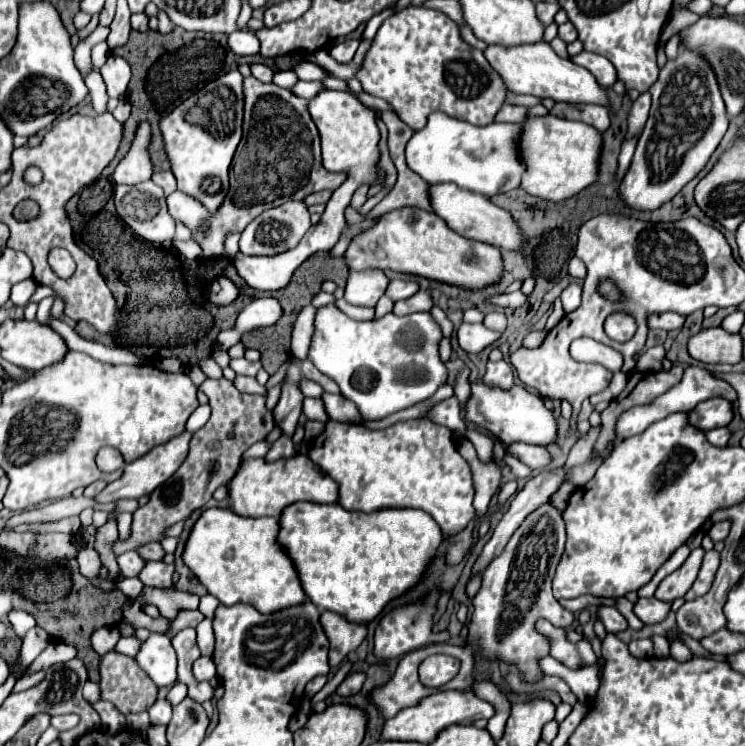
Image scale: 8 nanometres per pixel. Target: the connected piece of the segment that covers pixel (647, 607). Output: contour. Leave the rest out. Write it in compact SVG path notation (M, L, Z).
M639 598L635 604L635 614L645 622L645 624L657 624L667 618L671 610L669 602L657 600L657 598Z

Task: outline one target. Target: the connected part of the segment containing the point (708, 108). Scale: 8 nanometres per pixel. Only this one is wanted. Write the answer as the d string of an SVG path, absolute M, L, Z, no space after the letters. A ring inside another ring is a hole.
M679 52L675 60L667 62L649 92L653 96L649 120L637 142L631 168L621 182L621 196L637 210L655 210L697 176L729 124L713 70L693 52Z

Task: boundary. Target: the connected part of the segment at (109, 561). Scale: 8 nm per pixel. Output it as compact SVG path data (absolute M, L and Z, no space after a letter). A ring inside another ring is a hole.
M109 518L109 520L99 528L99 534L96 536L94 549L97 551L98 555L101 556L103 564L109 568L109 574L111 574L115 580L123 580L124 576L116 562L116 555L111 550L118 536L117 520Z

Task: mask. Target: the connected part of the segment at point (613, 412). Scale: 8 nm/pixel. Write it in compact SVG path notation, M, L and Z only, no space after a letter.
M673 366L669 372L635 372L629 376L625 390L611 400L611 404L601 412L603 432L601 438L595 442L593 454L599 454L599 458L607 458L611 454L611 442L613 446L619 442L615 436L617 418L627 412L633 406L645 406L651 404L655 398L671 390L675 384L679 384L683 378L683 366Z

